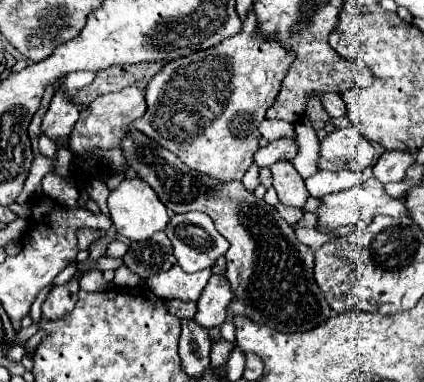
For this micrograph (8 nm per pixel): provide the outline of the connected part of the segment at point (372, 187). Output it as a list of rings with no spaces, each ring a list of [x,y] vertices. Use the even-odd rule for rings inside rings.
[[[369,178],[355,184],[353,188],[327,194],[321,202],[323,204],[317,214],[319,226],[325,228],[357,224],[363,218],[363,212],[371,212],[367,218],[367,222],[371,222],[375,214],[401,216],[401,212],[407,210],[405,200],[395,200],[387,196],[383,184],[377,178]]]

